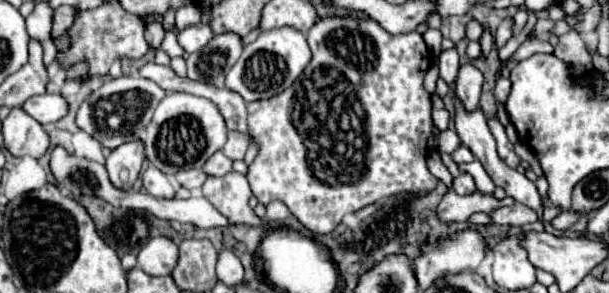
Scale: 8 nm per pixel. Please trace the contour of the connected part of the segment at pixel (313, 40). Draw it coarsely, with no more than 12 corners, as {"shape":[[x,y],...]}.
{"shape":[[326,17],[248,105],[254,197],[314,235],[426,167],[422,35]]}

